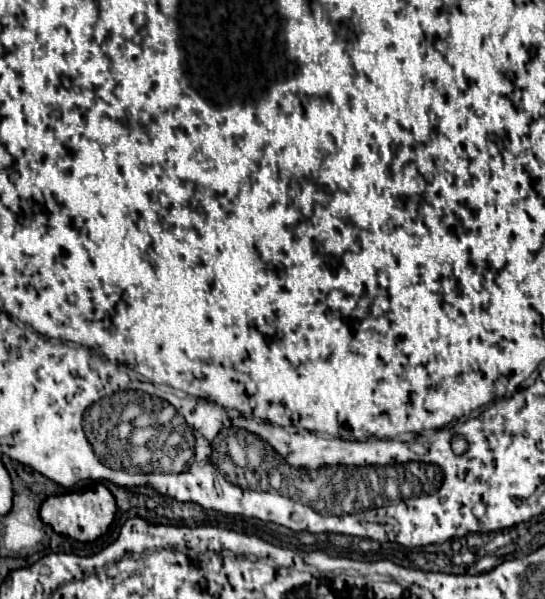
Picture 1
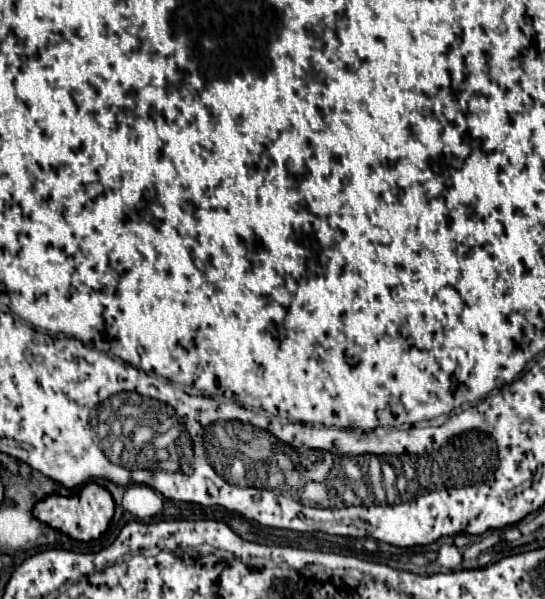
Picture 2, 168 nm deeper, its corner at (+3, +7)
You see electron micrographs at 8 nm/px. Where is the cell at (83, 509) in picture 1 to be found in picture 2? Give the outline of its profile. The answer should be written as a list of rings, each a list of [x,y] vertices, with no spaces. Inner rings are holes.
[[[87,483],[81,489],[81,495],[75,495],[75,497],[49,495],[47,499],[43,499],[35,505],[33,515],[41,523],[45,523],[45,525],[49,525],[49,527],[53,527],[77,541],[93,541],[93,539],[101,537],[101,533],[107,531],[107,527],[113,519],[113,511],[115,511],[115,503],[113,503],[111,493],[103,487],[99,487],[97,483]]]

